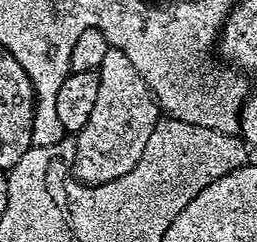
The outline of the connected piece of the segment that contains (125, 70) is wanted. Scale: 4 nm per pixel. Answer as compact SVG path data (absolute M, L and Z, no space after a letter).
M109 47L98 72L98 96L90 120L74 137L77 145L75 176L90 186L110 183L134 168L149 142L150 133L162 117L152 88L122 51Z

